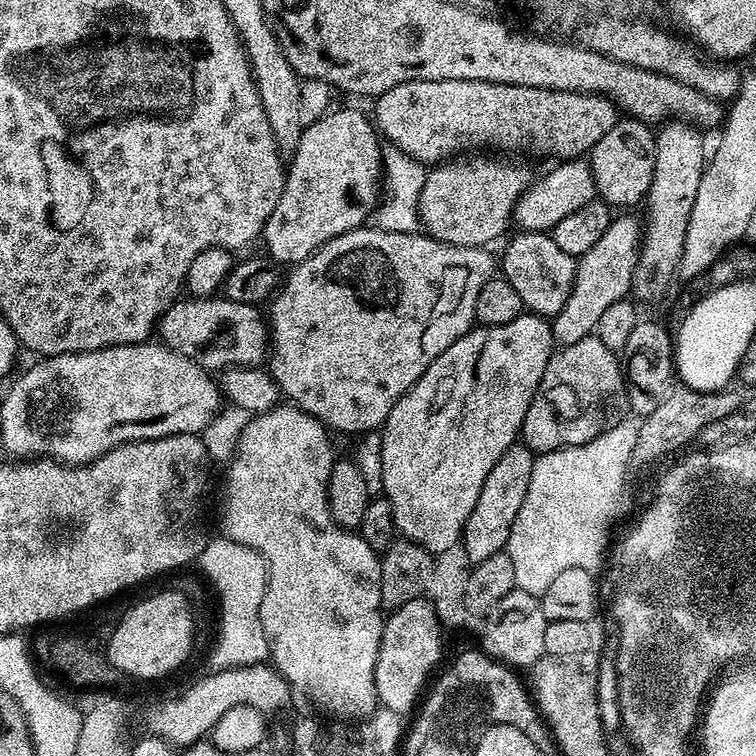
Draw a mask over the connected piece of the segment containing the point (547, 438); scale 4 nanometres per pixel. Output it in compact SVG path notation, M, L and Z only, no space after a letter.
M593 334L582 338L582 342L553 351L530 410L526 410L522 440L536 454L578 446L613 428L629 412L628 386L621 361Z

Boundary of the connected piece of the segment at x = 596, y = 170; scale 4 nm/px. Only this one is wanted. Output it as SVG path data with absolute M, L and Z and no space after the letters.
M635 118L617 119L616 125L610 130L610 134L605 134L598 138L598 142L592 147L590 153L590 163L594 182L599 199L609 206L616 204L636 204L647 197L650 186L654 182L654 170L656 162L656 132L643 120Z

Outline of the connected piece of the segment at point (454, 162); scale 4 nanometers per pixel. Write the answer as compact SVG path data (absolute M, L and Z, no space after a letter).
M464 154L459 158L453 158L445 163L437 164L425 175L424 186L422 188L422 194L420 195L420 222L423 231L427 235L433 236L435 240L441 240L447 244L453 244L454 246L470 246L471 248L483 248L491 245L491 240L496 240L504 231L509 227L510 229L514 224L514 217L516 215L516 204L520 201L523 194L534 183L534 175L524 164L519 164L519 159L516 158L501 158L496 154Z

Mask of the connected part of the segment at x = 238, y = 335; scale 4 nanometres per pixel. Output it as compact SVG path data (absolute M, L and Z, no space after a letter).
M225 296L184 299L173 301L160 317L158 334L169 348L211 372L237 366L257 367L265 361L270 330L257 305L232 301Z

